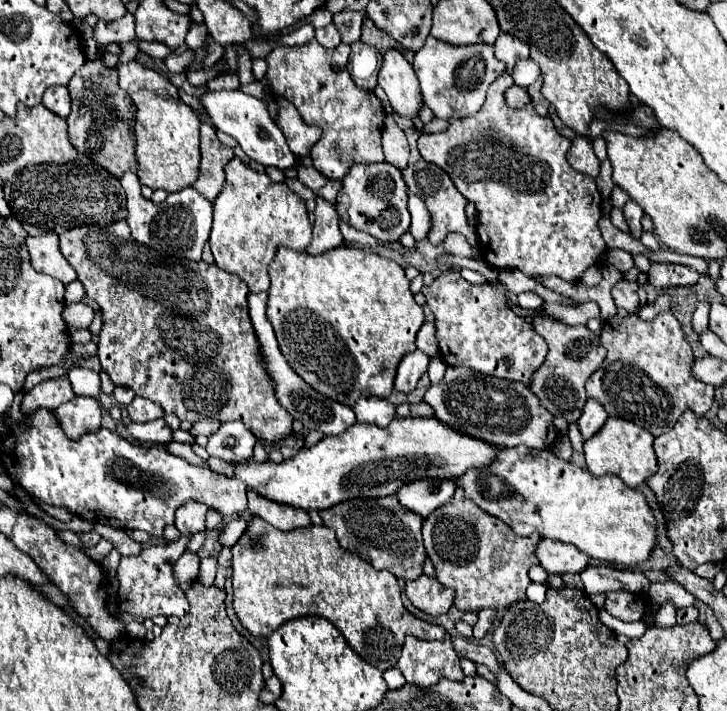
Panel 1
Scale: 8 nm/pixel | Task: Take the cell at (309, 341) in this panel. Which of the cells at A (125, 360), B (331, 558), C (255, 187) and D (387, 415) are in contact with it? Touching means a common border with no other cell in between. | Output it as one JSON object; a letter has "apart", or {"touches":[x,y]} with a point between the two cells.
{"A":"apart","B":"apart","C":{"touches":[274,257]},"D":{"touches":[368,396]}}

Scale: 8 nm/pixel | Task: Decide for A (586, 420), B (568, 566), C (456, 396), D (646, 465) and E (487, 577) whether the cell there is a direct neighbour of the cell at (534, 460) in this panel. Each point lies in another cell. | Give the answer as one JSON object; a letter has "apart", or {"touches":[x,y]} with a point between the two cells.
{"A":"apart","B":{"touches":[568,543]},"C":{"touches":[526,446]},"D":{"touches":[612,474]},"E":{"touches":[495,516]}}

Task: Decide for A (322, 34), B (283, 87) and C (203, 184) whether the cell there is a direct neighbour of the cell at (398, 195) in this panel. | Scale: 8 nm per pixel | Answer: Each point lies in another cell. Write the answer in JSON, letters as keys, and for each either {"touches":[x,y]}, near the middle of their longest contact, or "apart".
{"A":"apart","B":{"touches":[360,163]},"C":"apart"}

